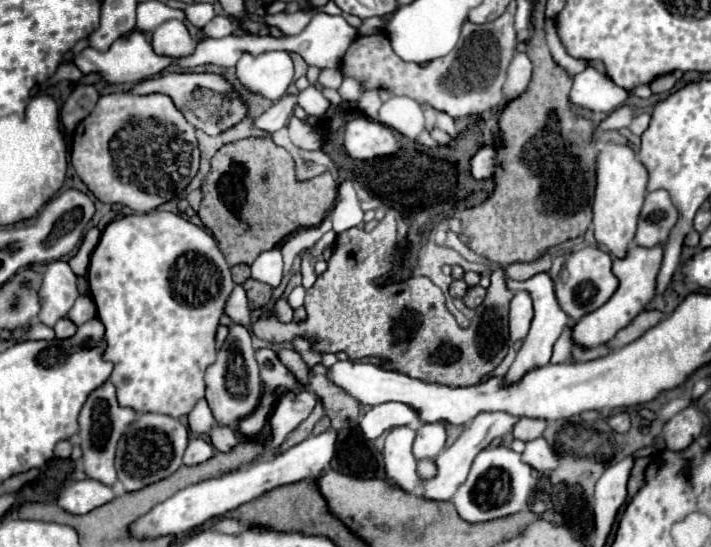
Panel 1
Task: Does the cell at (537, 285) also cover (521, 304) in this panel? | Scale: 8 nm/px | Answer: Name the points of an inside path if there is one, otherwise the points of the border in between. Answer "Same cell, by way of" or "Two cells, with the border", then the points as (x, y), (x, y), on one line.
Two cells, with the border (514, 293), (519, 291), (528, 292), (533, 304), (533, 317), (531, 317), (530, 329), (523, 341)

